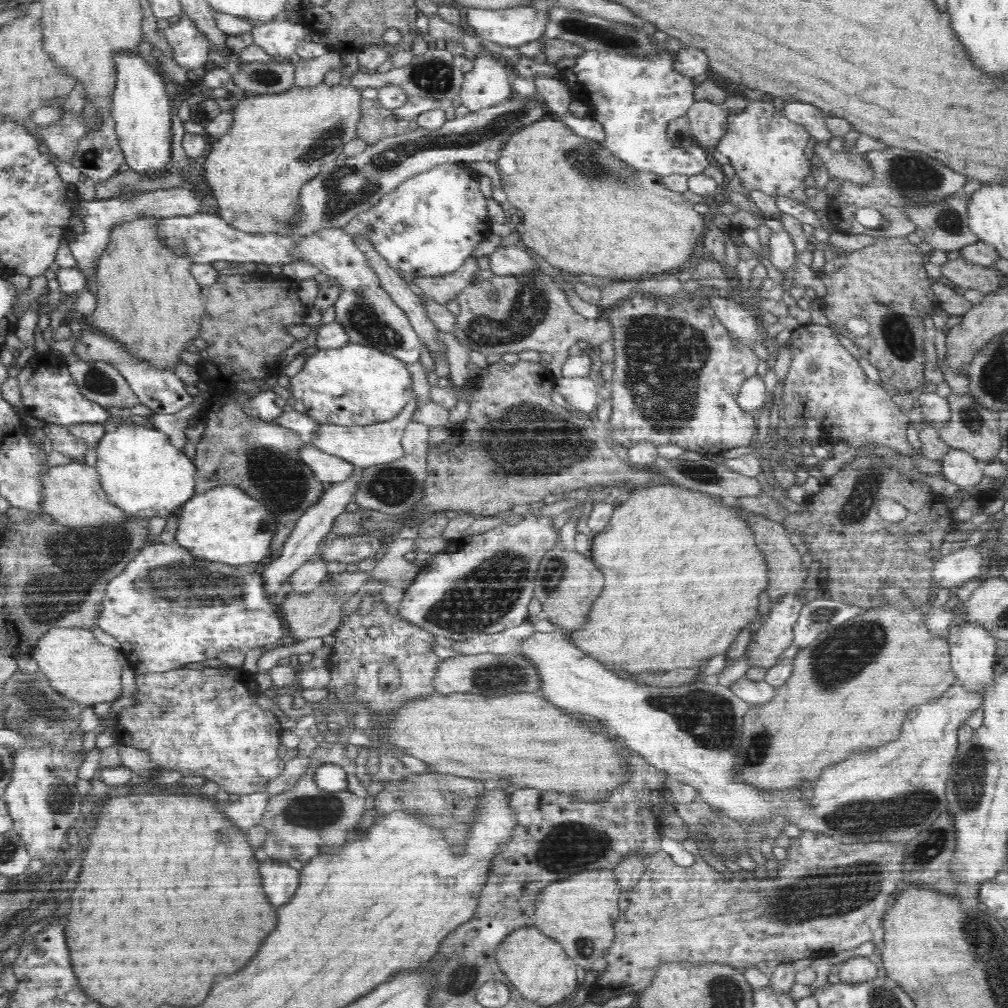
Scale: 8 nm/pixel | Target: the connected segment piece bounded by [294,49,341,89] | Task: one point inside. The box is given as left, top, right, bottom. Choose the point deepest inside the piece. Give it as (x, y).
(310, 73)

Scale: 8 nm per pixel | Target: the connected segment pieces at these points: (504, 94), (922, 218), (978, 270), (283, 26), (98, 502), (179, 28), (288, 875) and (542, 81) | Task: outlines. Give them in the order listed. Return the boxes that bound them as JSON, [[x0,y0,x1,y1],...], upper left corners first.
[[459,51,515,112],[906,192,979,250],[939,257,1003,295],[251,17,308,58],[44,463,128,528],[161,18,213,70],[260,860,300,906],[534,76,574,121]]

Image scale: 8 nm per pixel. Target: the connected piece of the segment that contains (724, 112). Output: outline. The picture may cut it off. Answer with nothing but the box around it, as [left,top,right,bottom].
[687,101,728,150]

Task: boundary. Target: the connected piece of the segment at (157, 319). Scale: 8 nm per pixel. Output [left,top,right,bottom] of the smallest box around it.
[85,216,205,370]

